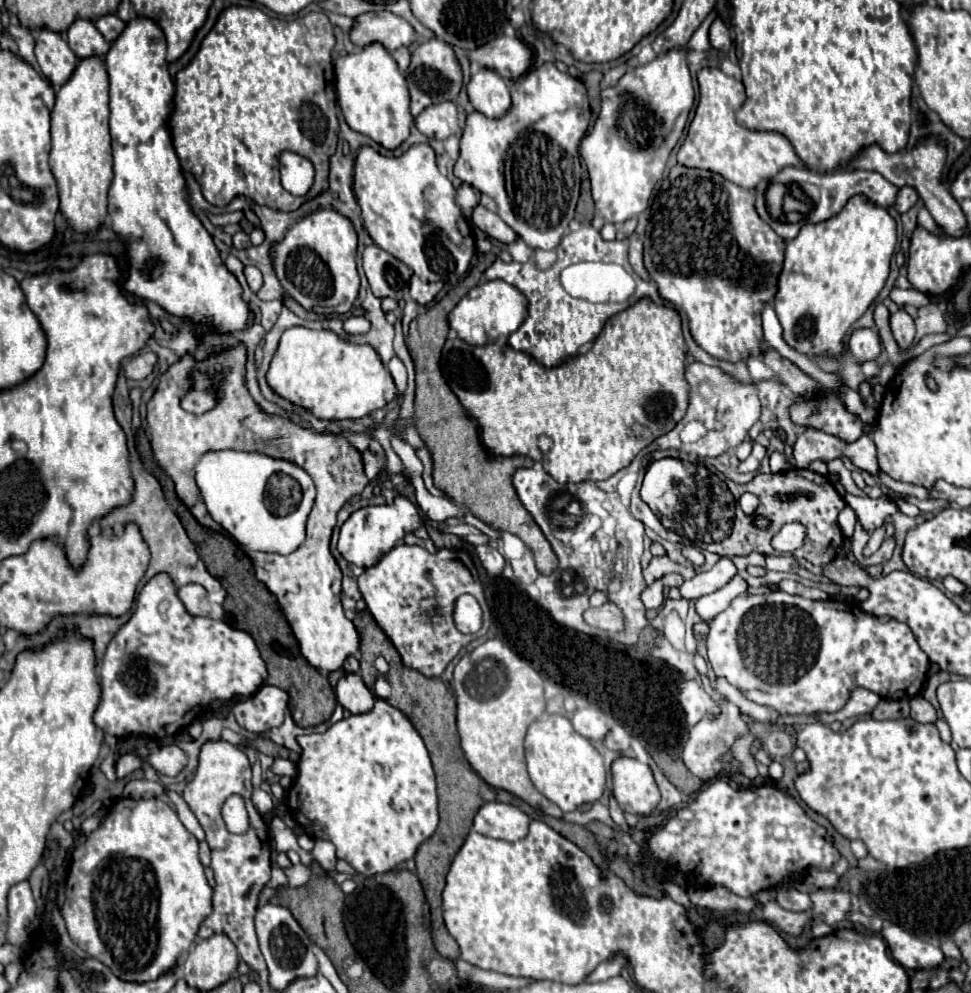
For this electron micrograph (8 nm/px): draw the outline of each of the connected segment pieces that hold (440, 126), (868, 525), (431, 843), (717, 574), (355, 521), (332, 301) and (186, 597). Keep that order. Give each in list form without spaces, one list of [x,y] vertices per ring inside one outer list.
[[[454,102],[432,104],[432,108],[424,108],[424,112],[416,116],[416,128],[424,136],[438,140],[446,140],[448,136],[456,134],[460,126],[458,126],[458,112]]]
[[[846,494],[844,502],[854,510],[858,522],[866,532],[874,532],[876,528],[884,526],[884,522],[898,510],[896,504],[888,500],[888,496],[882,496],[878,500],[872,500],[868,496],[856,496],[852,504],[852,494]]]
[[[366,610],[358,612],[356,618],[354,618],[354,626],[360,634],[360,670],[362,670],[364,682],[372,688],[372,684],[378,678],[378,672],[374,668],[374,660],[378,656],[384,656],[390,664],[390,672],[386,674],[386,680],[392,686],[392,696],[390,696],[388,702],[392,706],[396,706],[398,710],[402,710],[410,718],[410,722],[414,724],[414,728],[422,736],[422,740],[424,740],[424,744],[430,752],[432,764],[434,764],[436,782],[438,782],[438,798],[440,798],[440,824],[438,824],[438,830],[432,834],[432,838],[428,838],[418,848],[414,860],[416,860],[418,878],[424,886],[426,898],[430,898],[434,946],[444,958],[456,960],[460,956],[460,948],[444,926],[442,908],[440,908],[438,900],[440,900],[442,890],[446,886],[448,868],[450,868],[456,852],[460,850],[460,846],[464,844],[464,840],[466,840],[466,836],[472,828],[474,814],[484,804],[484,800],[480,798],[480,776],[472,770],[472,766],[468,764],[468,760],[466,760],[466,756],[460,748],[460,736],[458,736],[458,730],[456,730],[456,698],[454,698],[454,692],[448,688],[448,684],[446,684],[446,690],[444,690],[444,682],[440,678],[428,678],[428,676],[412,670],[412,668],[406,668],[400,662],[400,654],[396,652],[394,644],[388,640],[388,636],[382,632],[382,628],[376,624],[376,620],[372,618],[370,612],[366,612]]]
[[[726,556],[726,558],[720,558],[712,570],[700,572],[694,578],[686,580],[680,586],[680,594],[686,600],[694,600],[694,598],[700,598],[704,594],[724,588],[732,578],[734,578],[734,562],[732,562],[732,558]]]
[[[398,494],[392,504],[364,506],[364,508],[352,512],[350,518],[342,524],[338,550],[350,564],[356,564],[360,568],[368,568],[368,566],[374,566],[398,542],[402,542],[406,534],[416,532],[420,526],[422,526],[422,520],[418,516],[416,506],[404,494]]]
[[[318,210],[298,220],[280,242],[272,244],[270,260],[284,292],[300,306],[310,312],[314,312],[314,308],[338,308],[336,312],[346,312],[358,298],[360,288],[360,276],[356,270],[356,246],[358,234],[344,214],[336,210]]]
[[[200,584],[182,586],[178,590],[178,596],[192,616],[206,616],[206,618],[214,618],[214,620],[224,618],[222,606],[208,602],[208,592],[206,592],[206,588],[200,588]]]

